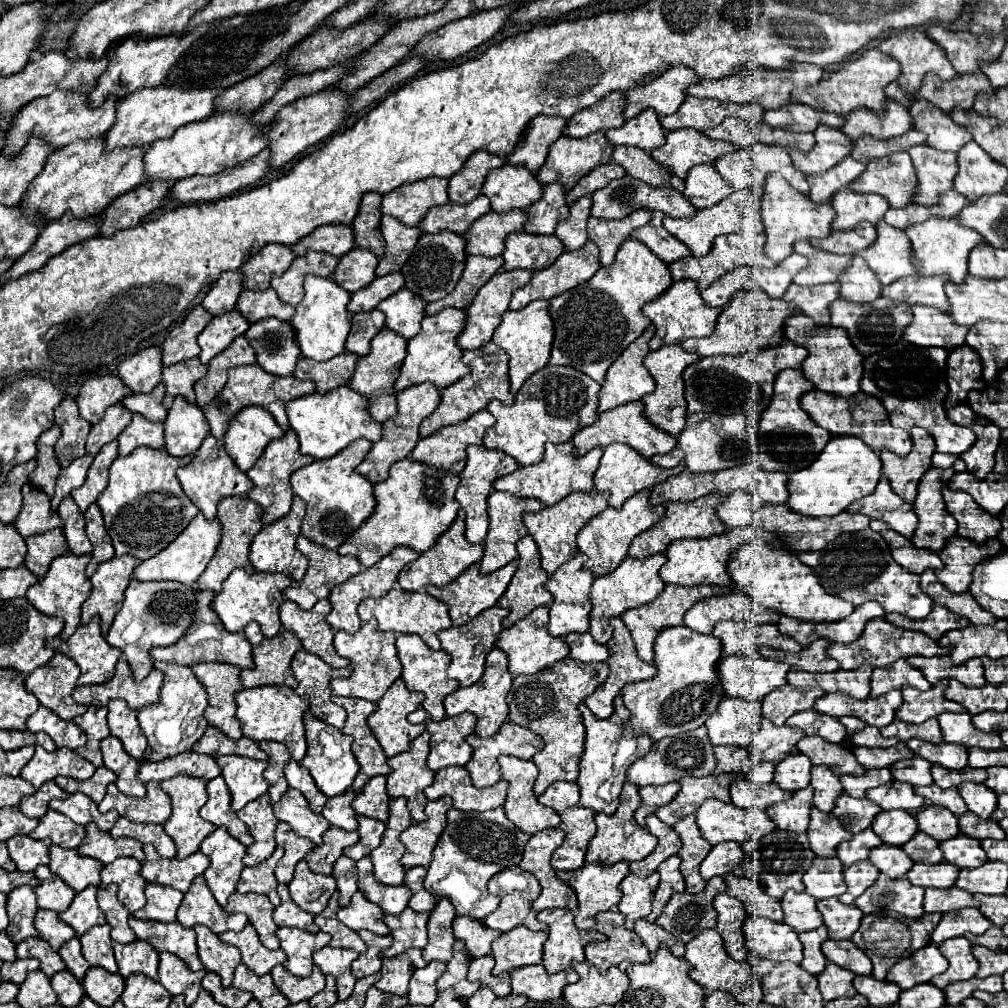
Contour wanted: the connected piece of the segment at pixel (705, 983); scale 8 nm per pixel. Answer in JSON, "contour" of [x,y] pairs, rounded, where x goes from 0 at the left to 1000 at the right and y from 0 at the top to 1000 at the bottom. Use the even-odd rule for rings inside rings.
{"contour":[[[708,921],[700,923],[700,925],[694,925],[690,931],[687,931],[681,937],[679,950],[687,956],[685,970],[688,974],[692,974],[698,982],[702,982],[702,984],[720,982],[720,984],[728,986],[732,994],[738,994],[738,996],[754,996],[756,994],[756,982],[752,978],[752,970],[748,968],[744,956],[742,954],[730,954],[730,952],[726,952],[720,946],[720,942],[718,942],[716,929]]]}

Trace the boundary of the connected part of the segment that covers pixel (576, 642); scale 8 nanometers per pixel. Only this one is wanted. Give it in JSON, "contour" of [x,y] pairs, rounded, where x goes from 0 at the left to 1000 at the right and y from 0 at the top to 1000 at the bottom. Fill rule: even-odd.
{"contour":[[[583,627],[579,629],[563,629],[562,639],[565,643],[565,653],[573,657],[601,657],[603,645],[593,639]]]}

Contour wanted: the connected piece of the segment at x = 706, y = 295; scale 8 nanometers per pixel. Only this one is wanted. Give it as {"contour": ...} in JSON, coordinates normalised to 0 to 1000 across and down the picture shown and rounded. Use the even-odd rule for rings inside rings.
{"contour":[[[730,266],[728,270],[718,272],[704,286],[700,286],[696,290],[696,296],[708,306],[718,306],[720,300],[724,300],[726,292],[736,286],[740,286],[740,266]]]}

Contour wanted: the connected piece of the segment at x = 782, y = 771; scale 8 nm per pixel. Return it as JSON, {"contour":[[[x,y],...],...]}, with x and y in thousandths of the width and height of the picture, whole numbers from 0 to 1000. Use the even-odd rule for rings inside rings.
{"contour":[[[798,748],[780,750],[780,754],[776,754],[768,764],[768,778],[782,786],[796,784],[804,778],[804,762],[806,756]]]}

